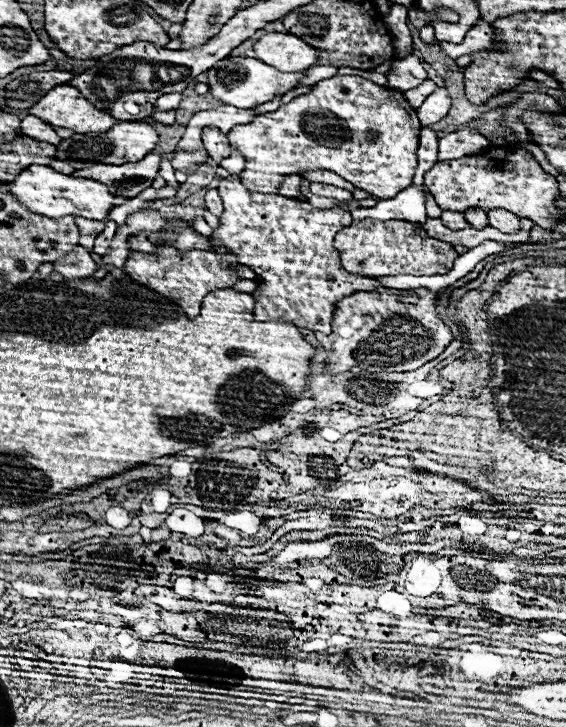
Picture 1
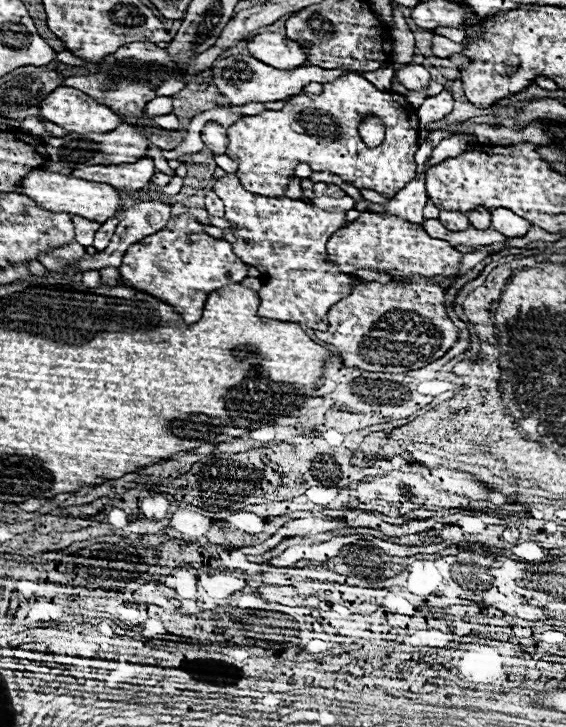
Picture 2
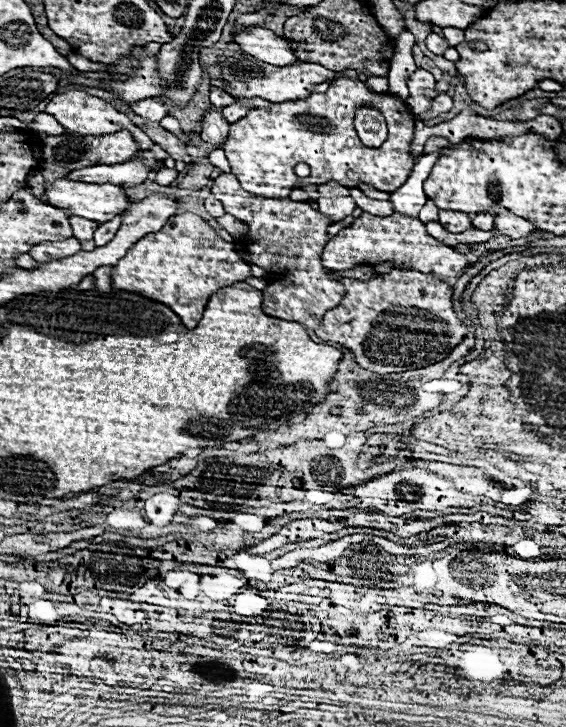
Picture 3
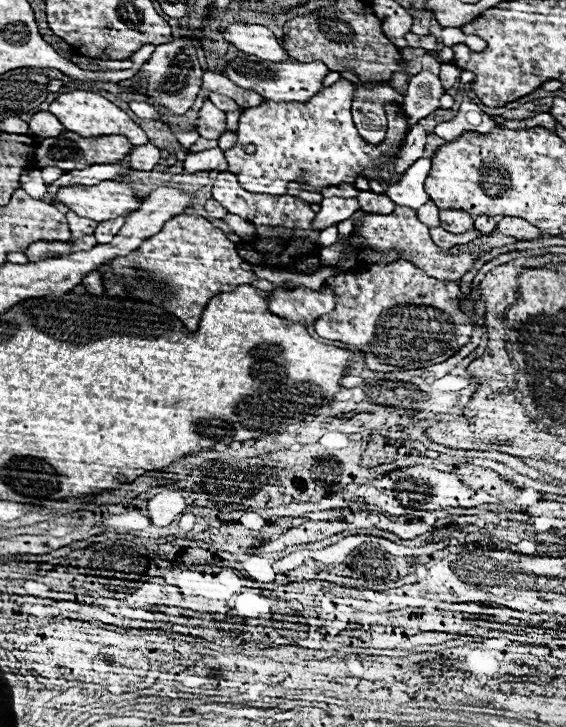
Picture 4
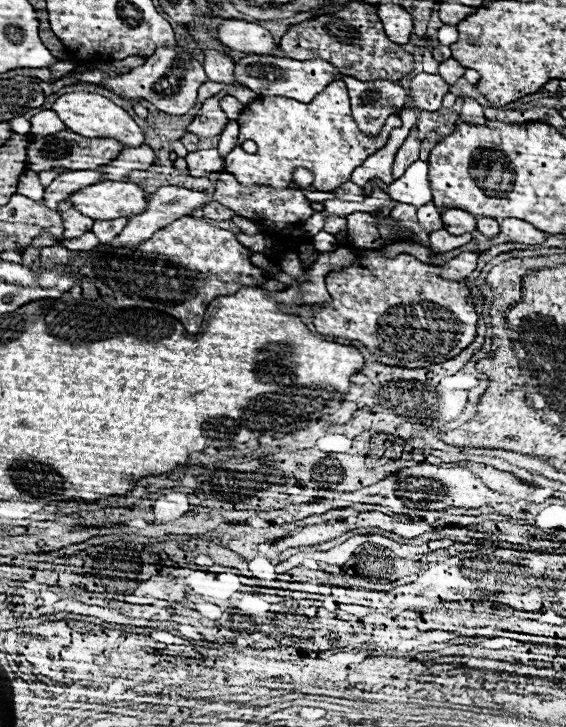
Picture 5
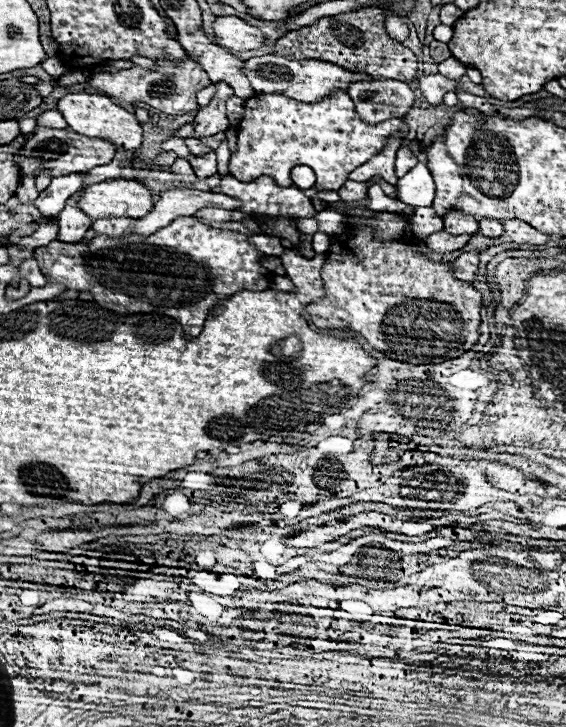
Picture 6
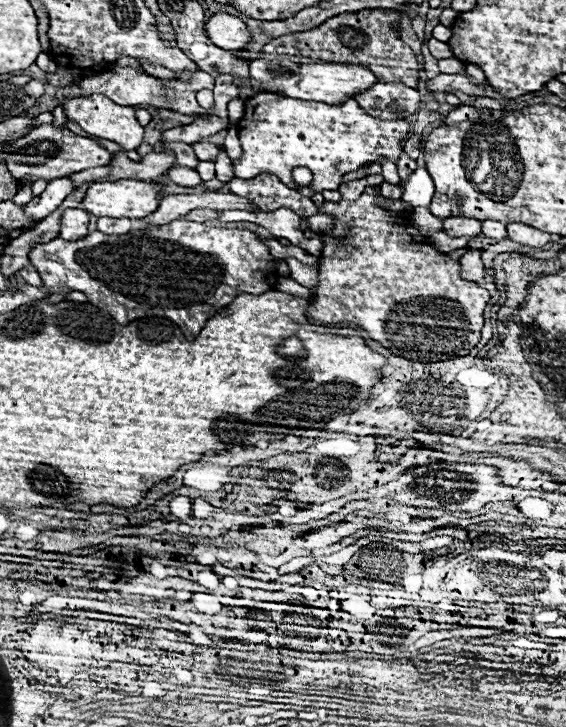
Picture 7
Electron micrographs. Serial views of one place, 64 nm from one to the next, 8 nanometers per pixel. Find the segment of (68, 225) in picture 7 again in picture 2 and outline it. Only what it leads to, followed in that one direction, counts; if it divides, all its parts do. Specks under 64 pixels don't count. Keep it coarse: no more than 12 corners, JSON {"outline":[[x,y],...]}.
{"outline":[[72,216],[76,242],[92,246],[100,224]]}

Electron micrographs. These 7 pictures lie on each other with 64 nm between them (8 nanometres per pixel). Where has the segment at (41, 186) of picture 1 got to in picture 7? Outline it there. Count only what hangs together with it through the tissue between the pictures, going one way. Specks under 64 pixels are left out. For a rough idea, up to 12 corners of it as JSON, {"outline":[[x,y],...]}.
{"outline":[[92,182],[82,206],[100,216],[144,218],[162,182]]}

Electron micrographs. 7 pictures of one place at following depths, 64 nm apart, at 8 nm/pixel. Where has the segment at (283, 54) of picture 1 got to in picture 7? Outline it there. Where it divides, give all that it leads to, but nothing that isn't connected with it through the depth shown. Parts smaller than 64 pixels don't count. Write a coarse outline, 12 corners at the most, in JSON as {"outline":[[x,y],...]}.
{"outline":[[212,14],[204,32],[224,50],[244,50],[252,34],[240,18]]}

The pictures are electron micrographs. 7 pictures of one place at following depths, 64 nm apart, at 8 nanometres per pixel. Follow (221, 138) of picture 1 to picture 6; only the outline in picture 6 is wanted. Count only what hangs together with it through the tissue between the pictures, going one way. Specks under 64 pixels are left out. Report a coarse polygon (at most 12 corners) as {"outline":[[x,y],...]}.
{"outline":[[216,82],[212,102],[172,136],[204,138],[226,132],[226,100],[234,90]]}

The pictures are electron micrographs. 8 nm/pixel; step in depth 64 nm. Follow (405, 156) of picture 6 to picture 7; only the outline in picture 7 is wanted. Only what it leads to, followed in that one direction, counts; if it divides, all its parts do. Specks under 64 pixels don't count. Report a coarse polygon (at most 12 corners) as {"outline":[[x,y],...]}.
{"outline":[[404,152],[398,160],[398,174],[404,180],[416,170],[416,162]]}

